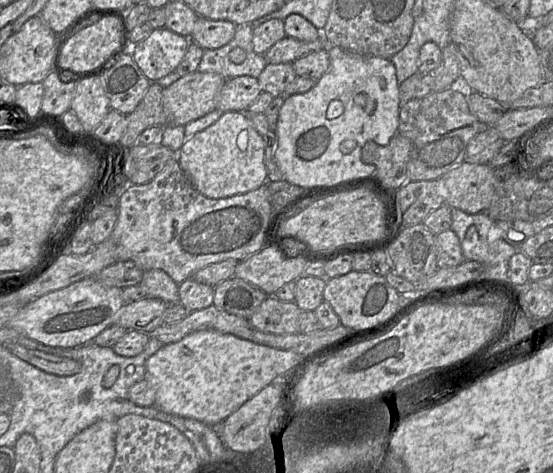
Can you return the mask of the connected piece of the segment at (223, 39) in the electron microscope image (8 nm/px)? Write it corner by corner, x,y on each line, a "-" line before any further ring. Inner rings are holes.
198,17
189,40
202,49
218,49
235,36
237,25
226,20
209,20

